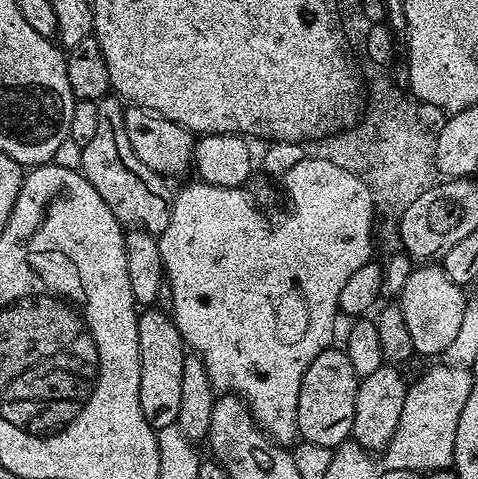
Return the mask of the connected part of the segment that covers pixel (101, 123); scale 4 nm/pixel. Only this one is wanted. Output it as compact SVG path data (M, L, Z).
M105 96L96 102L98 108L98 128L81 152L79 171L86 181L106 200L106 208L125 227L144 230L148 234L159 235L170 224L173 191L168 191L169 183L160 174L155 174L138 156L126 137L125 103L116 96Z

